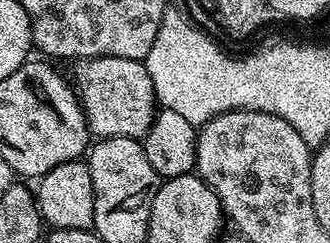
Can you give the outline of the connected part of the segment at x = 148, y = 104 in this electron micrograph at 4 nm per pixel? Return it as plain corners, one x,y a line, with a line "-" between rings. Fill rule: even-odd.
89,57
77,60
75,65
74,88
80,99
80,106
84,108
89,130
100,139
106,137
144,138
156,118
158,100
154,83
150,79
148,68
144,66
143,61
122,59
121,57

